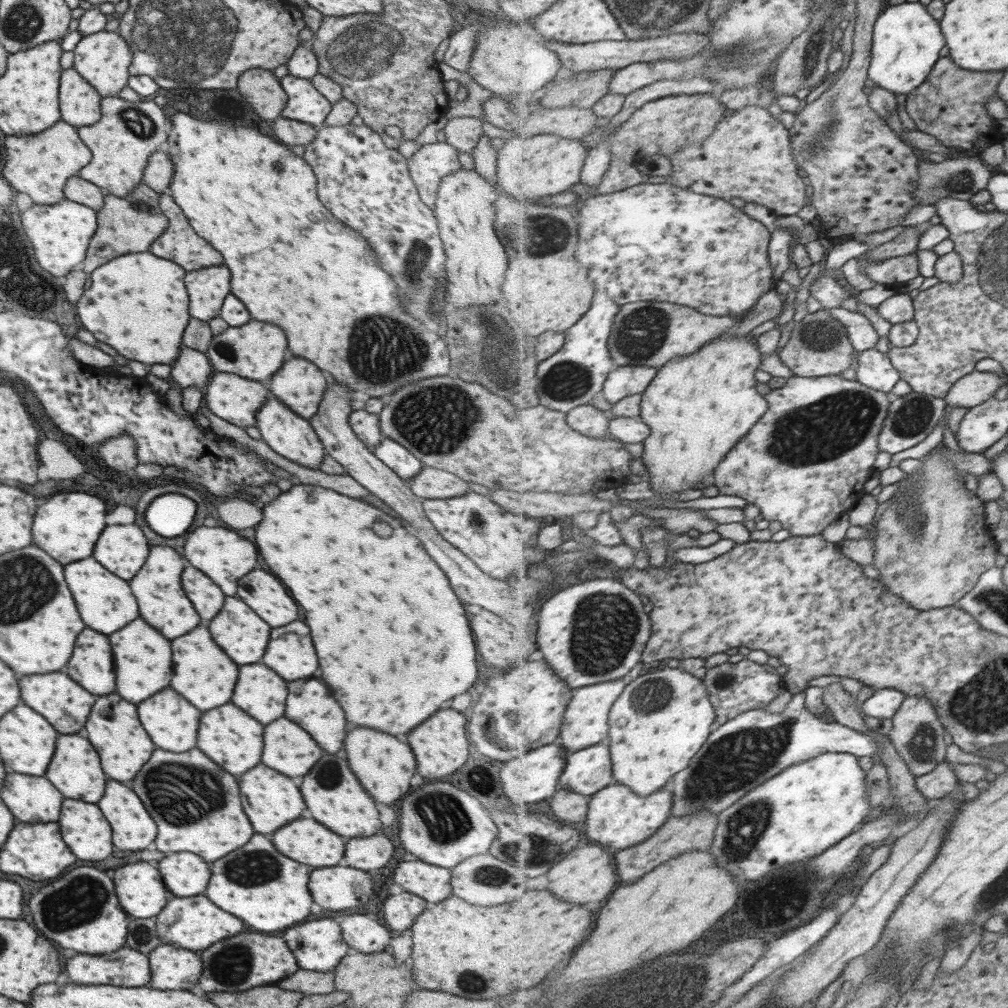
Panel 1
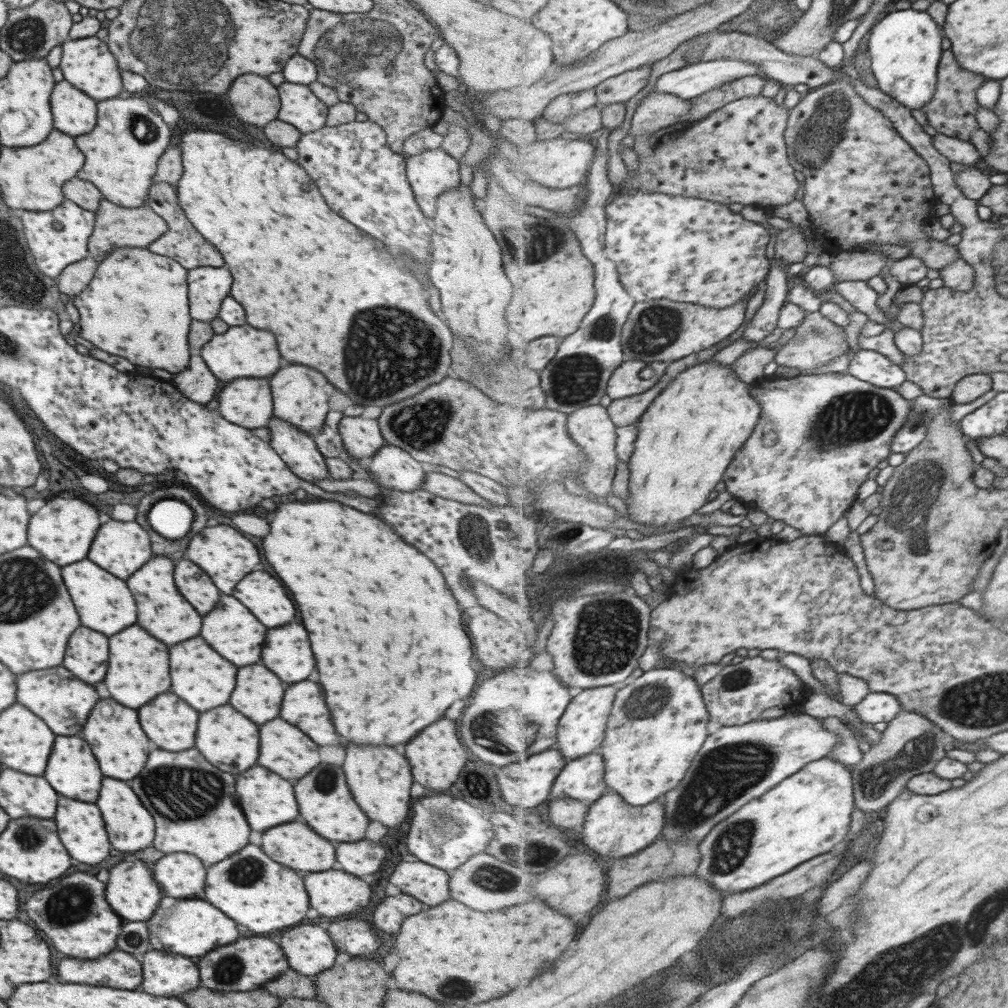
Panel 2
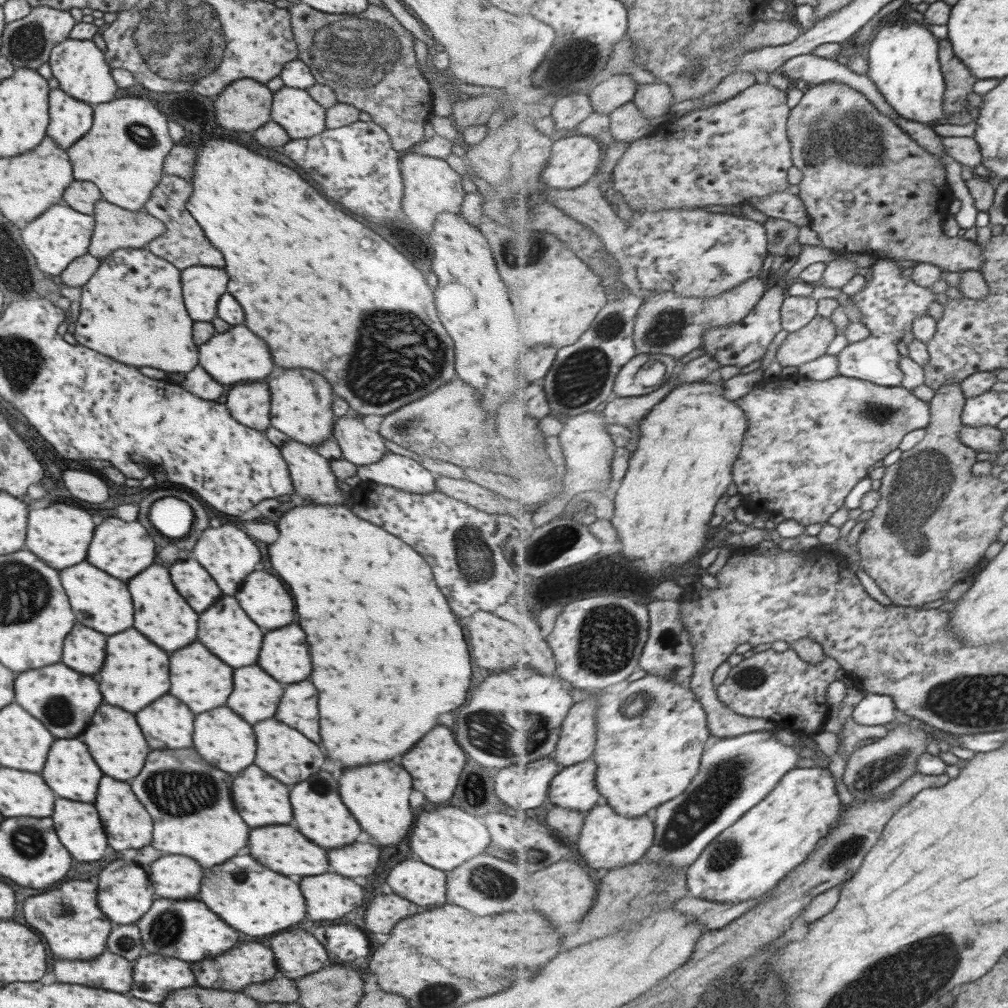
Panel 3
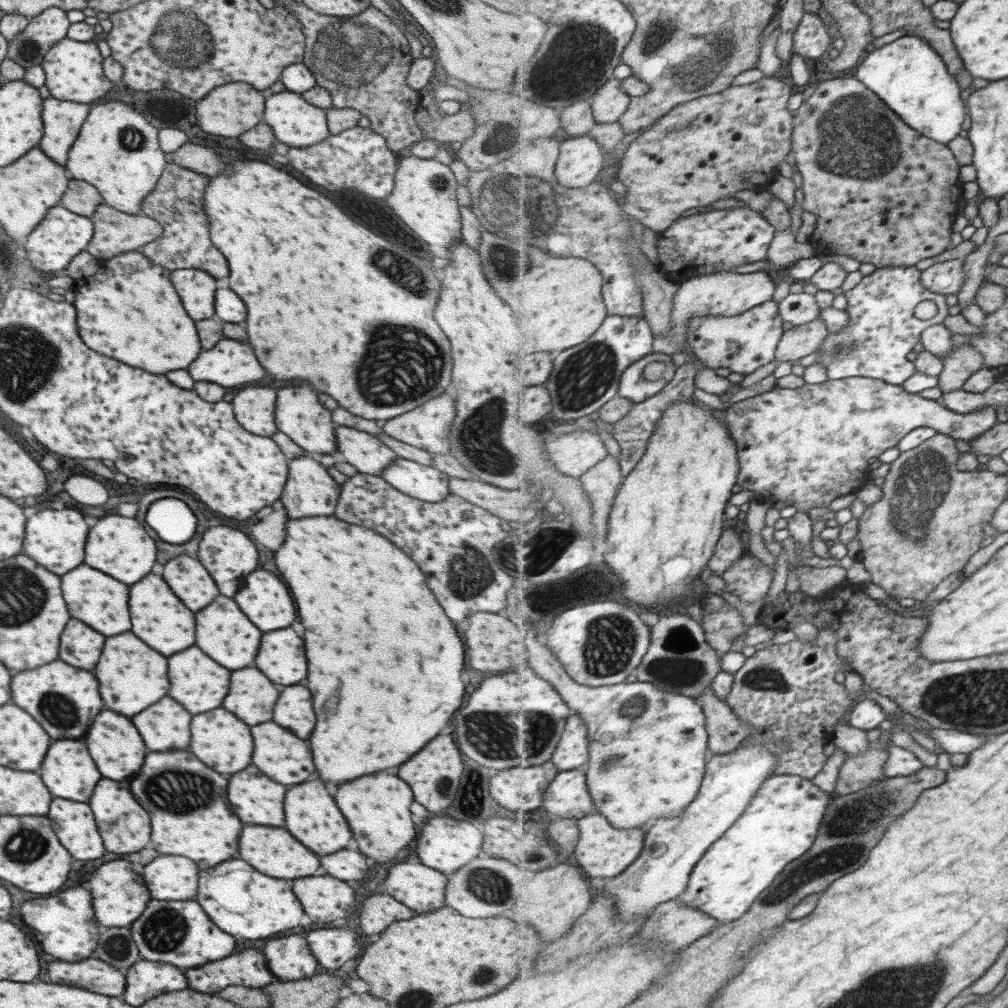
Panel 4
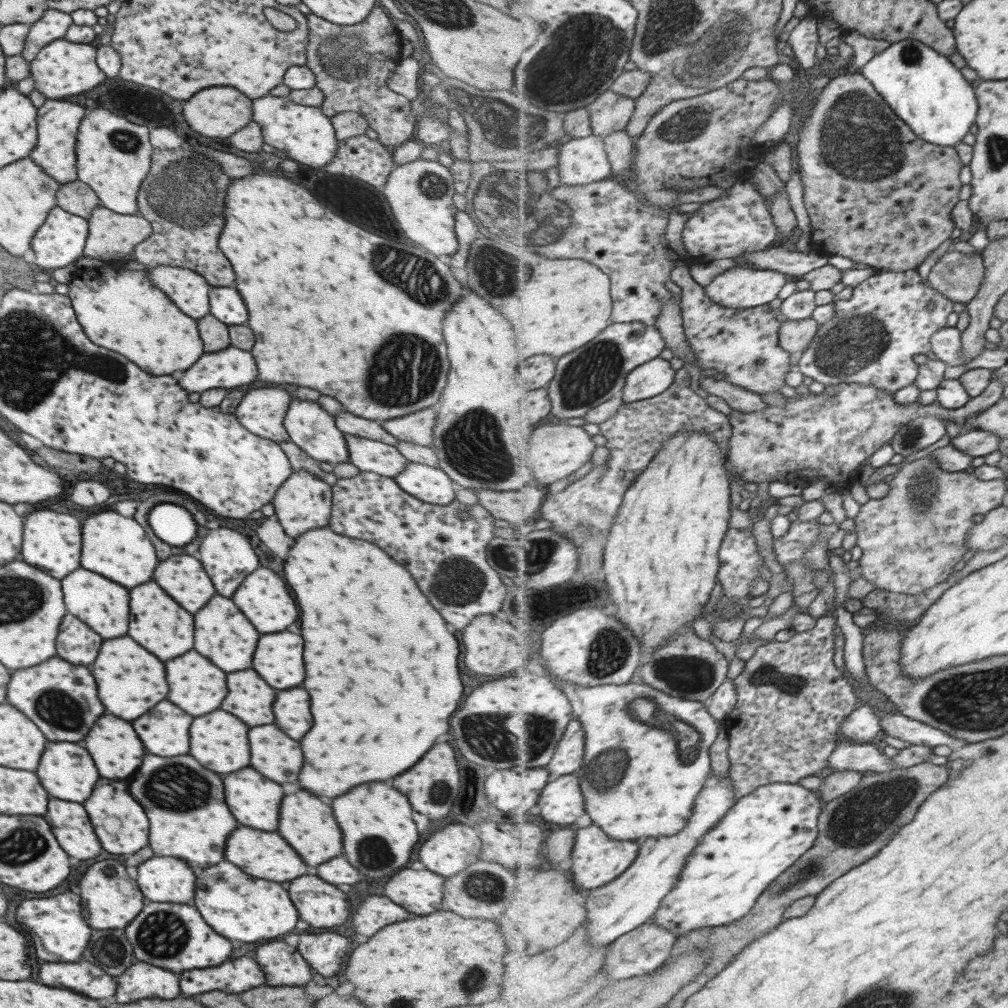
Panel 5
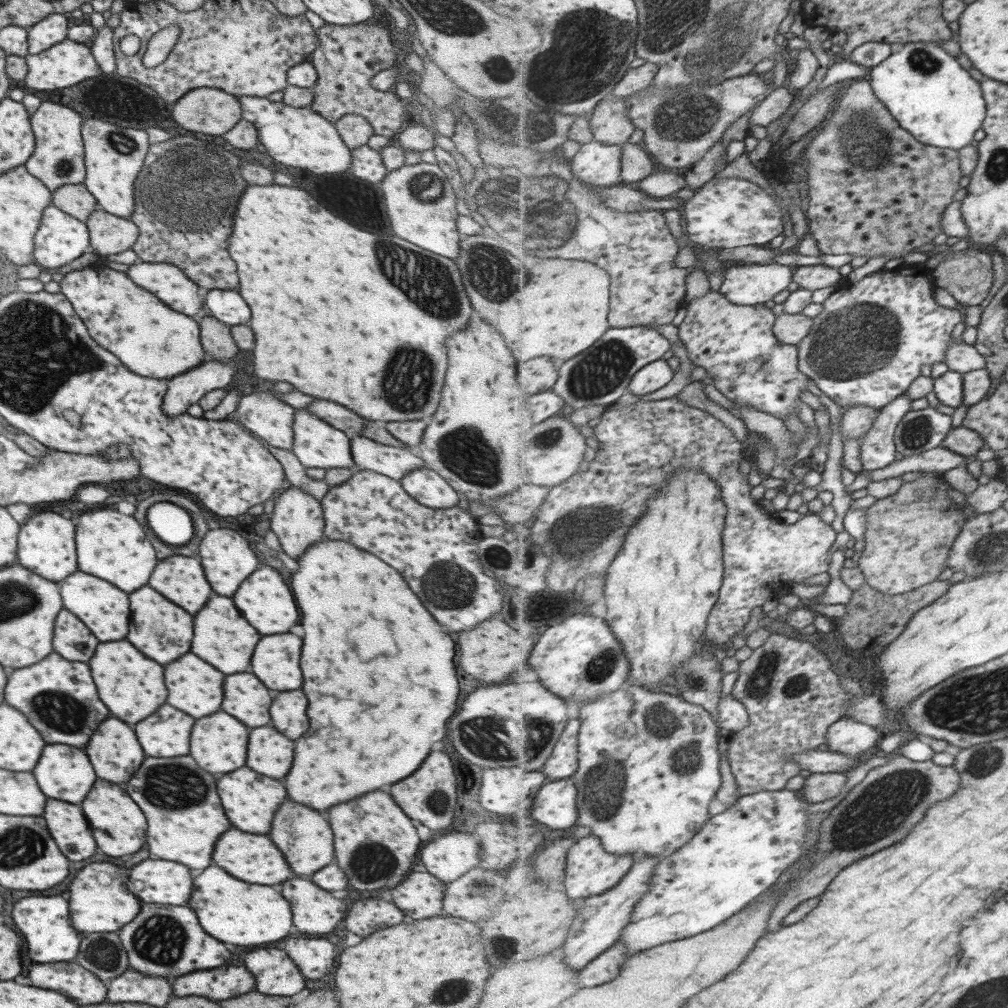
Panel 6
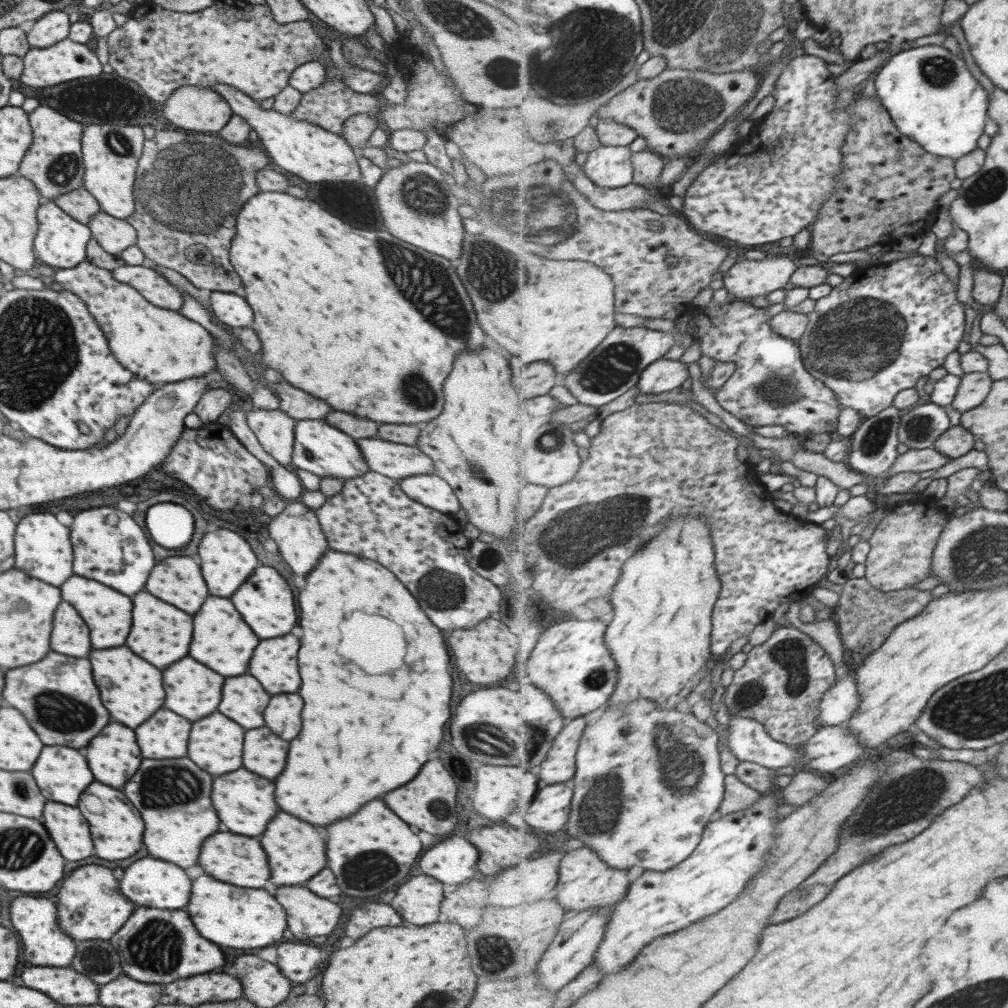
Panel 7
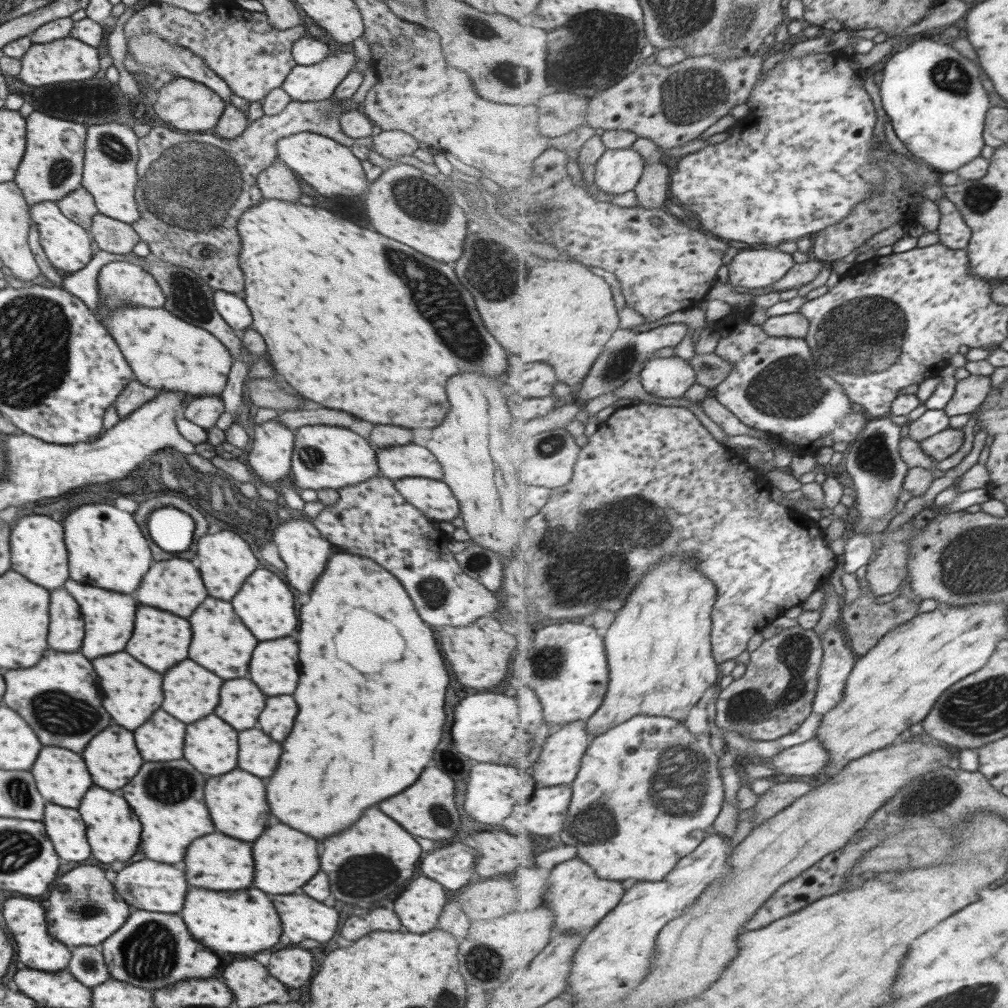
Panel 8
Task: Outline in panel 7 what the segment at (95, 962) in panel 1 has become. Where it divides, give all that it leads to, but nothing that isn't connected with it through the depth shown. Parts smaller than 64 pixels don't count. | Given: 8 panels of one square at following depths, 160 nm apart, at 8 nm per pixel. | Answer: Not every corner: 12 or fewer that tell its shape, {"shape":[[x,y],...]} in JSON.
{"shape":[[31,966],[23,986],[57,1004],[97,1002],[100,985],[71,968]]}

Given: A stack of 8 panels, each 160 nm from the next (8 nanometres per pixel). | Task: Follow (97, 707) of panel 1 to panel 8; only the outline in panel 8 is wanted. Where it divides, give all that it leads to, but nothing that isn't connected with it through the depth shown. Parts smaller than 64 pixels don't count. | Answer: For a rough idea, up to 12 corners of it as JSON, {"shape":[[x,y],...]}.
{"shape":[[115,724],[81,756],[93,784],[121,788],[141,766],[133,734]]}

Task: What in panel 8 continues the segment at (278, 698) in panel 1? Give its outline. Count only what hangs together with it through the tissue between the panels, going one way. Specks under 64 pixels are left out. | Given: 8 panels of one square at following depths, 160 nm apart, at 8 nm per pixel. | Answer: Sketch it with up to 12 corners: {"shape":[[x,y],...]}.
{"shape":[[251,680],[223,682],[215,716],[253,728],[265,696]]}

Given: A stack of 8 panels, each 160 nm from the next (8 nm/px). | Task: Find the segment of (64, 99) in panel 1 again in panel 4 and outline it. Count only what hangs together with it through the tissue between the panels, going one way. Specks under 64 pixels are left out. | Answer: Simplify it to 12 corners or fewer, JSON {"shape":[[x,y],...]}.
{"shape":[[42,100],[37,144],[63,168],[91,105]]}

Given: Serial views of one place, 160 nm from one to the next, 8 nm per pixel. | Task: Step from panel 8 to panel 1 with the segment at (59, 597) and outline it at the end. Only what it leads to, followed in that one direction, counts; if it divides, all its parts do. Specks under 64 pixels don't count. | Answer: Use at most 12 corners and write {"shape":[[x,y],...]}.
{"shape":[[81,630],[65,664],[89,694],[115,690],[107,636]]}

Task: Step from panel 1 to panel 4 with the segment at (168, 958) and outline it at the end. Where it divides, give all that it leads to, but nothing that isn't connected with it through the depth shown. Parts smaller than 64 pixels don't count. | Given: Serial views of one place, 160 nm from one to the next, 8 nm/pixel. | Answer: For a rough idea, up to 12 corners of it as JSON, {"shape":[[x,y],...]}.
{"shape":[[141,959],[125,972],[123,1002],[139,1006],[187,988],[181,970]]}

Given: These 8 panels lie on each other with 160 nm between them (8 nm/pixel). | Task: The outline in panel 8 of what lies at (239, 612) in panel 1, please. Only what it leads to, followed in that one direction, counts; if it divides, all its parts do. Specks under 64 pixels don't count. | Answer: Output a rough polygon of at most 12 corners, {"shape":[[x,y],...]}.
{"shape":[[229,602],[189,616],[189,660],[243,678],[257,640]]}

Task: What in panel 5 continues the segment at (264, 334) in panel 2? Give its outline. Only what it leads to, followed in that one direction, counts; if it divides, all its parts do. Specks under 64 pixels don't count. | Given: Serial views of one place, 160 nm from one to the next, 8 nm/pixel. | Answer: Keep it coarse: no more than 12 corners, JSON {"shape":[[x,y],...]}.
{"shape":[[250,351],[203,352],[178,373],[188,394],[245,387],[257,373]]}

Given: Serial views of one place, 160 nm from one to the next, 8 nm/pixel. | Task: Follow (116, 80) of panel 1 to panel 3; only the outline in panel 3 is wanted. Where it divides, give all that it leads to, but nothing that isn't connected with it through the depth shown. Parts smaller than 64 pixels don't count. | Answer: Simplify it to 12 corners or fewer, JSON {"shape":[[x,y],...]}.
{"shape":[[63,40],[46,62],[58,88],[90,106],[115,98],[104,53]]}

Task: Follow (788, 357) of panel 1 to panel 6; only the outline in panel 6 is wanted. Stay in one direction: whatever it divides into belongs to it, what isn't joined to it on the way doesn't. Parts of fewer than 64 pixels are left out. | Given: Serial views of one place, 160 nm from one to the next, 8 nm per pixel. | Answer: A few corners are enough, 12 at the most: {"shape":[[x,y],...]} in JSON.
{"shape":[[783,312],[774,333],[799,346],[810,335],[814,318]]}

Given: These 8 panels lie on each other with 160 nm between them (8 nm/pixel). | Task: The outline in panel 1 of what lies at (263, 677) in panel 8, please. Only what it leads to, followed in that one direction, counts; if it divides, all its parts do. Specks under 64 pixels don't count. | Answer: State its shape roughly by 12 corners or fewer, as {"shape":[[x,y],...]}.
{"shape":[[307,626],[273,628],[261,660],[283,680],[317,670]]}

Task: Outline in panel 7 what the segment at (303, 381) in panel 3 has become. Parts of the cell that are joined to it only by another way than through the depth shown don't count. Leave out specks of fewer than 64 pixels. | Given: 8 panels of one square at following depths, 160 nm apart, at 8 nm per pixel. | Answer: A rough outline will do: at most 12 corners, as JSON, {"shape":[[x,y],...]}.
{"shape":[[296,421],[292,469],[344,481],[368,471],[355,439]]}

